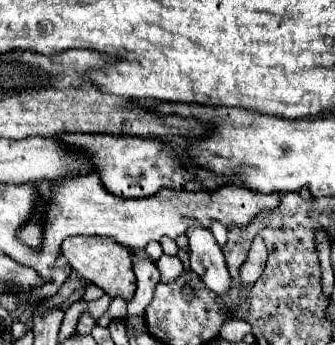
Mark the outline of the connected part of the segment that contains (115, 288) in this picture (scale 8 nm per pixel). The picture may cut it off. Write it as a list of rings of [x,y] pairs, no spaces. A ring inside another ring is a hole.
[[[67,237],[61,245],[61,253],[69,261],[71,269],[75,269],[83,279],[101,287],[107,295],[131,299],[135,293],[135,273],[129,257],[129,249],[119,245],[109,237]]]

